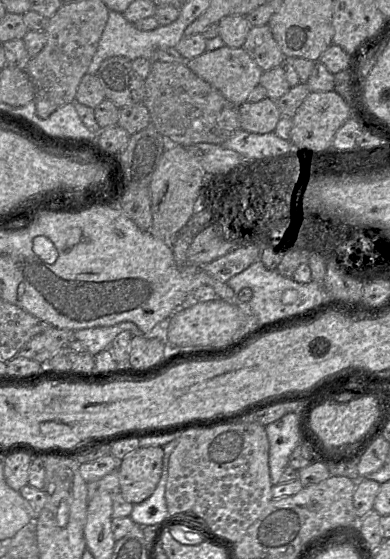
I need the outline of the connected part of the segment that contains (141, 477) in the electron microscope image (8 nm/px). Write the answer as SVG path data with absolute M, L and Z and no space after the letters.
M139 447L122 459L121 465L118 469L118 491L127 502L133 505L139 504L153 494L161 478L163 455L163 447Z

